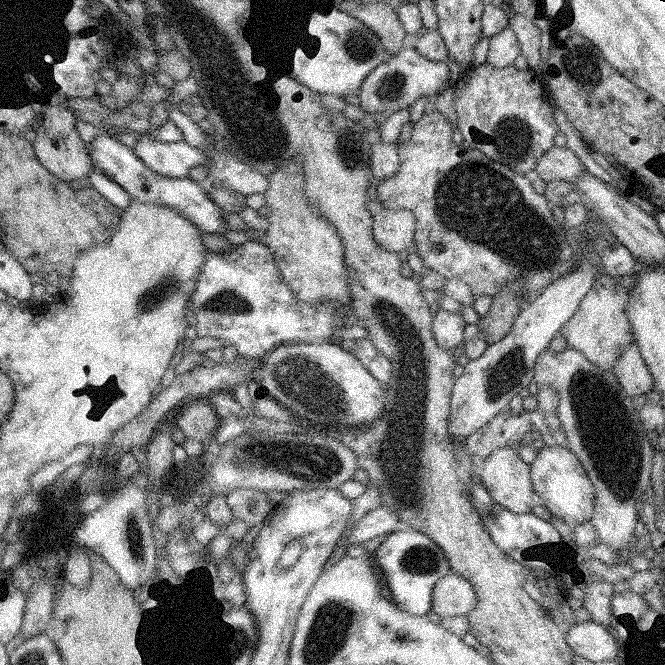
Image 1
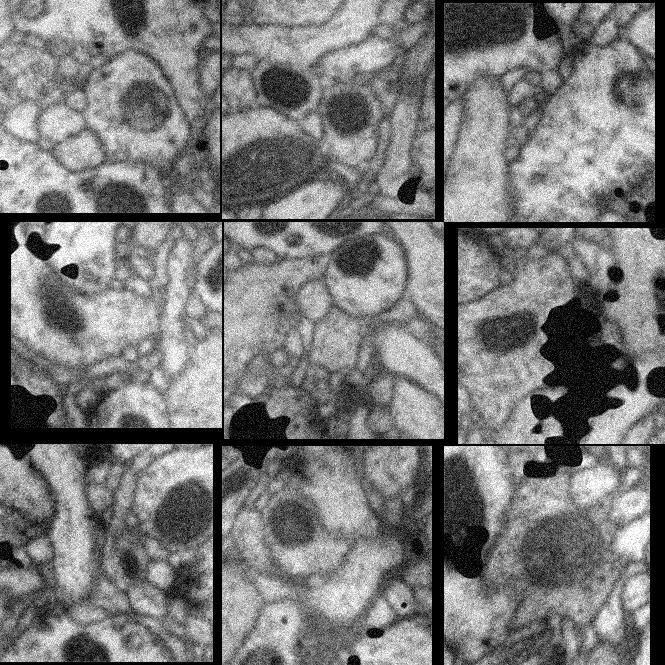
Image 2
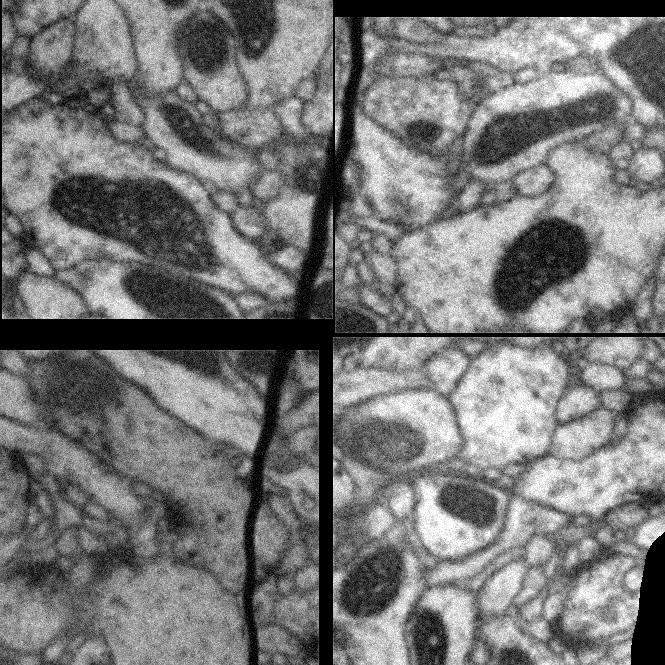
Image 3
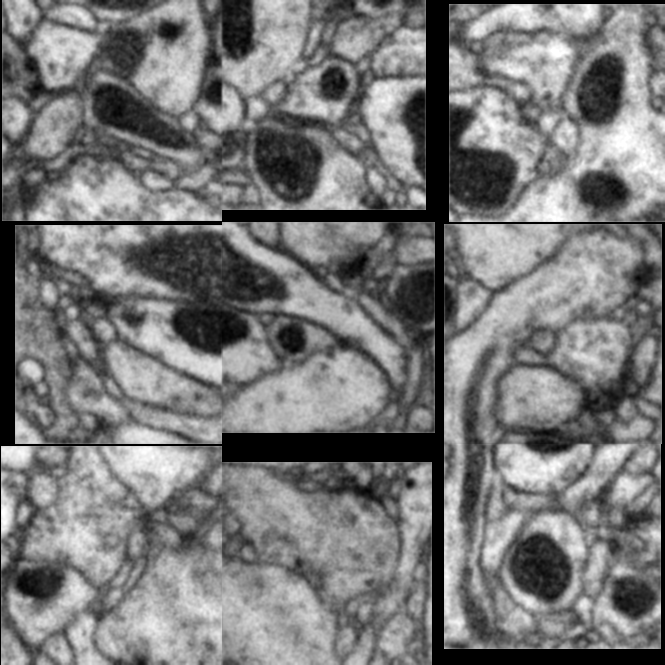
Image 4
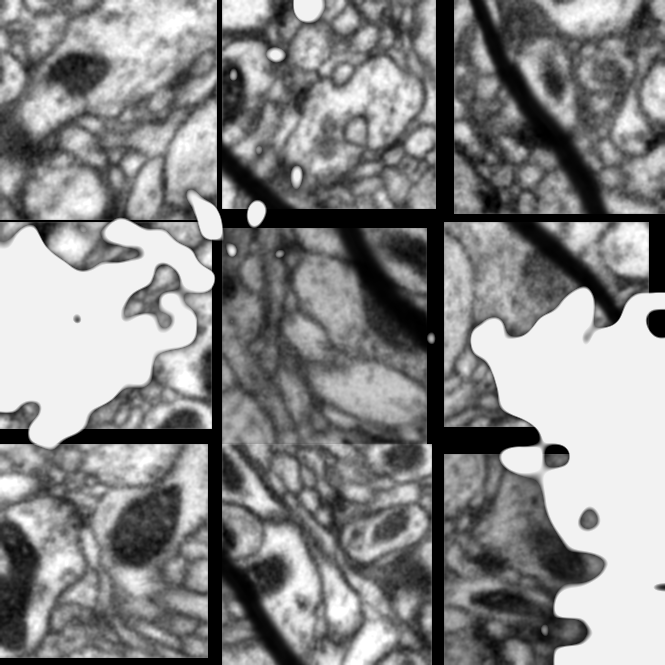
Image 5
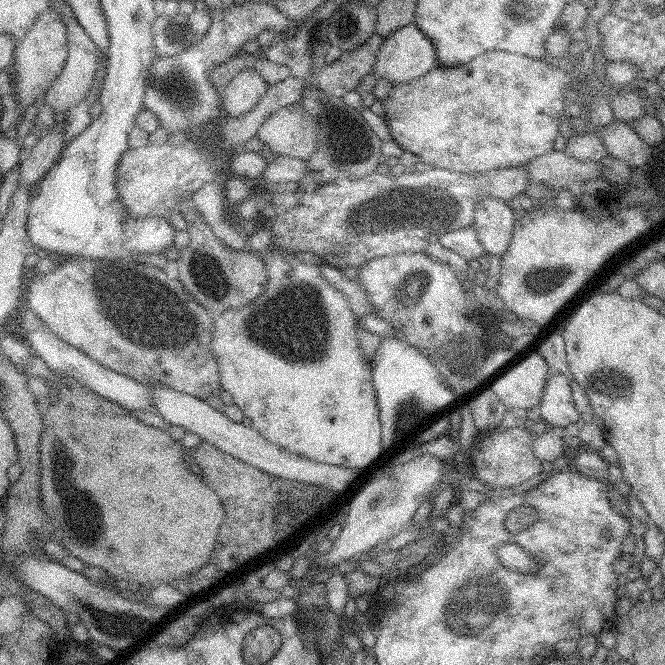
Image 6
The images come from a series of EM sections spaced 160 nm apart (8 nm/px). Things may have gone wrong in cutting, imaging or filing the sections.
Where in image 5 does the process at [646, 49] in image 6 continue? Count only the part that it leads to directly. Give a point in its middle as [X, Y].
[140, 457]

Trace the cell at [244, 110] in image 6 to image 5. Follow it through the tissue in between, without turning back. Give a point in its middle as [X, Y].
[662, 95]

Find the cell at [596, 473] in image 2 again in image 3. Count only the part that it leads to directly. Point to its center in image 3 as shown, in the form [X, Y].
[55, 306]

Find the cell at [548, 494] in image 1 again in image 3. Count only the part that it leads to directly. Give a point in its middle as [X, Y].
[577, 401]

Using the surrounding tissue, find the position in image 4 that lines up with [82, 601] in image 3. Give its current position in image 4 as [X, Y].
[198, 618]

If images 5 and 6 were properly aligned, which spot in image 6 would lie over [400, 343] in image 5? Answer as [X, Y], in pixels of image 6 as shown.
[129, 333]

